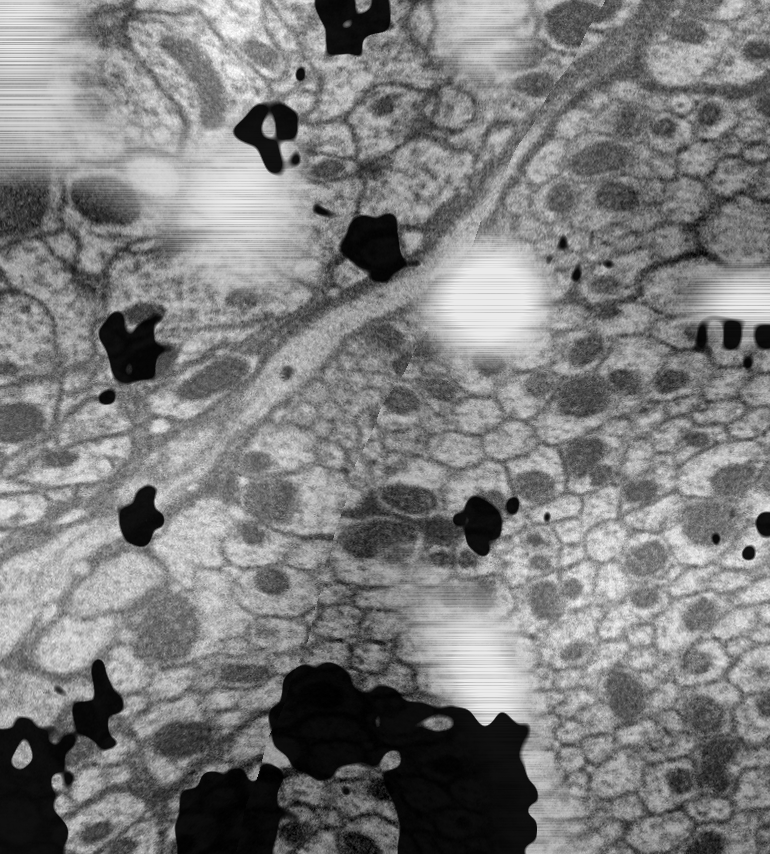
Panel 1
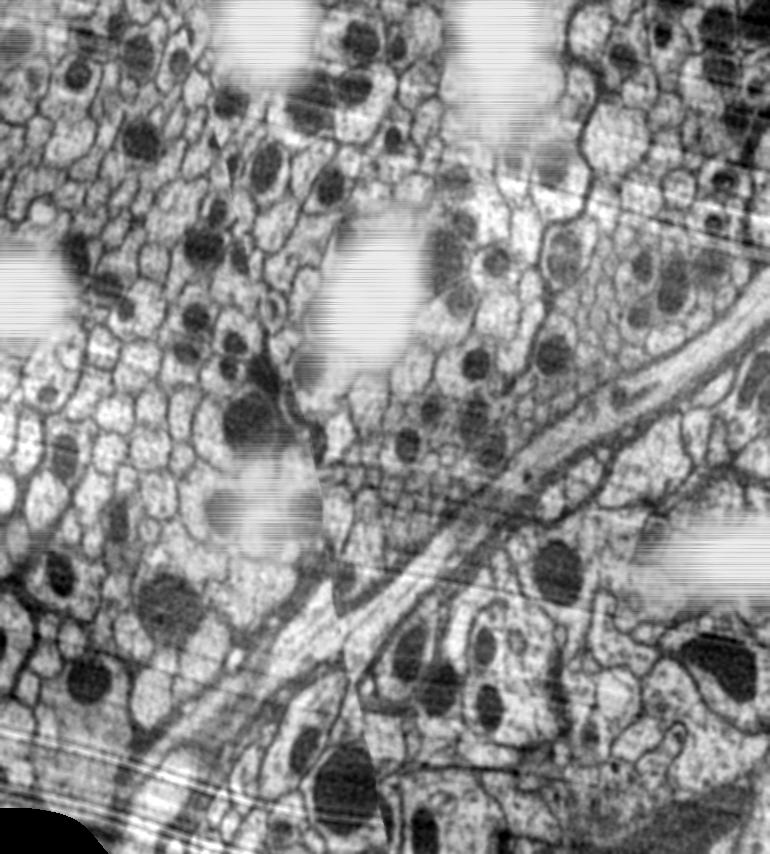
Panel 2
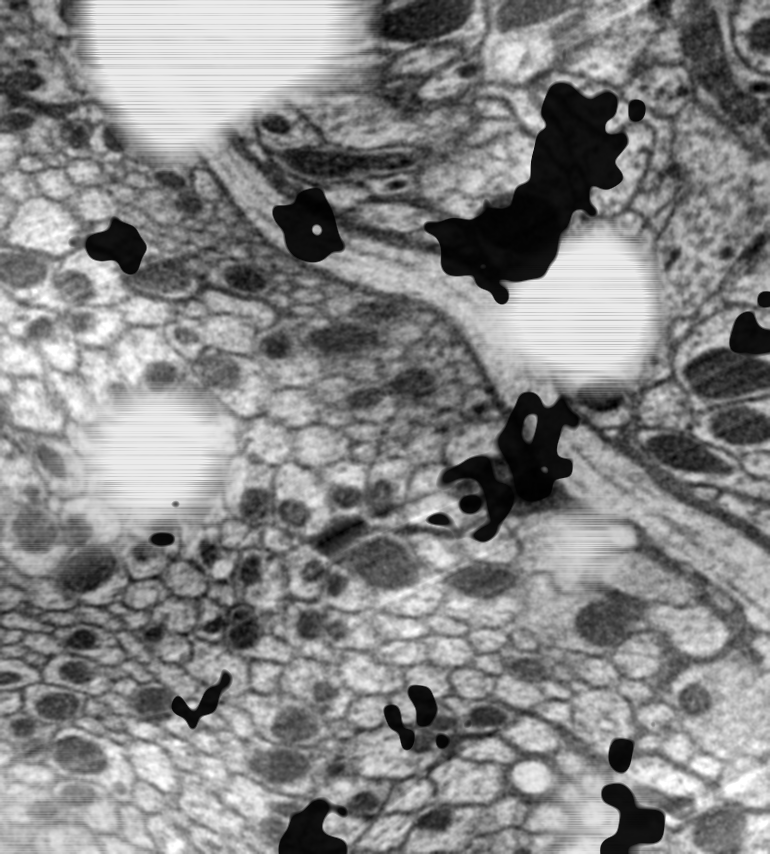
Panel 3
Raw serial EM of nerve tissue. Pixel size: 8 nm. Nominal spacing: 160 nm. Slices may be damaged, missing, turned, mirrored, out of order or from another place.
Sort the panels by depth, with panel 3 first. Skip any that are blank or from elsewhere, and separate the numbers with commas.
3, 2, 1

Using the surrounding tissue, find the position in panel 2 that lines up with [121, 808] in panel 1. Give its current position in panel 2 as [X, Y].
[12, 627]

